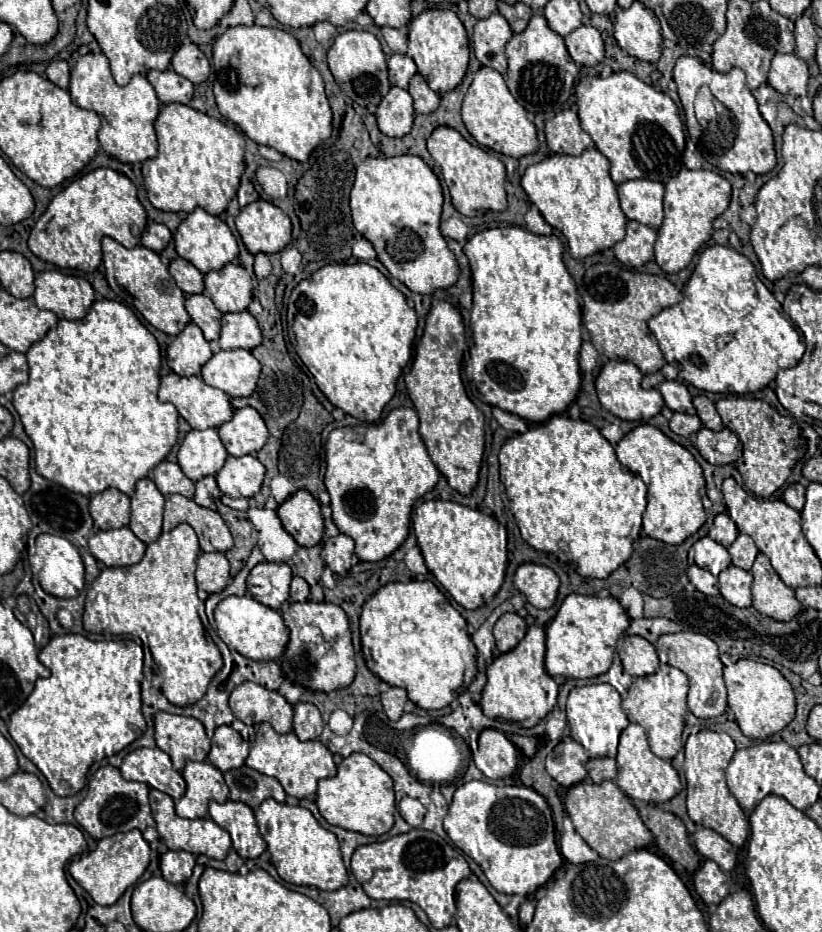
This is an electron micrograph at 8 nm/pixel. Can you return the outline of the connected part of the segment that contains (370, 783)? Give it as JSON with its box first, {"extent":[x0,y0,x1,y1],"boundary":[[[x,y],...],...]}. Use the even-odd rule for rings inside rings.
{"extent":[317,753,395,837],"boundary":[[[351,753],[339,763],[335,777],[319,781],[317,807],[319,813],[331,825],[379,837],[393,827],[393,815],[395,815],[393,781],[373,759],[369,759],[363,753]]]}

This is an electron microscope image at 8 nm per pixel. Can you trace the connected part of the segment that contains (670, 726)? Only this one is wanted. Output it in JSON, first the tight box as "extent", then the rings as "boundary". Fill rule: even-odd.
{"extent":[623,665,689,759],"boundary":[[[661,665],[655,675],[637,677],[629,687],[627,697],[623,699],[623,711],[627,719],[639,723],[647,731],[649,747],[661,759],[673,759],[677,751],[683,747],[681,733],[687,715],[687,689],[689,679],[685,677],[685,673],[671,665]]]}

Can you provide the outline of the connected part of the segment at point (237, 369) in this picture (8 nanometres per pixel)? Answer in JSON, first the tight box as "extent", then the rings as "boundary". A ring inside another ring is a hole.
{"extent":[203,349,261,397],"boundary":[[[247,349],[219,351],[203,367],[203,381],[231,397],[249,397],[261,375],[261,363]]]}

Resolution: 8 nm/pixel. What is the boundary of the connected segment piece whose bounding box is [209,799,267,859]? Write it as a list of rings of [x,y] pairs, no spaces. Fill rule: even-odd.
[[[225,801],[225,803],[209,803],[211,819],[229,831],[233,839],[233,849],[243,859],[255,859],[265,849],[267,843],[259,833],[253,809],[239,801]]]

